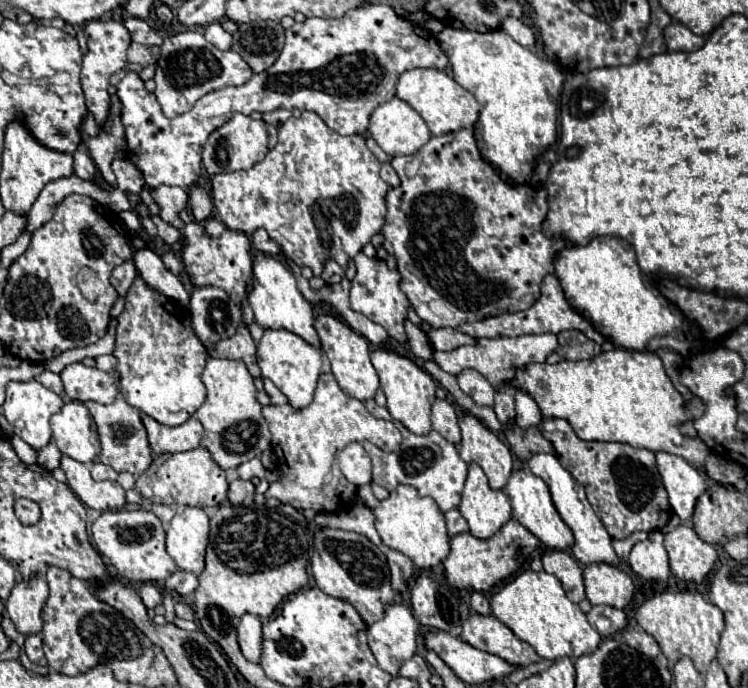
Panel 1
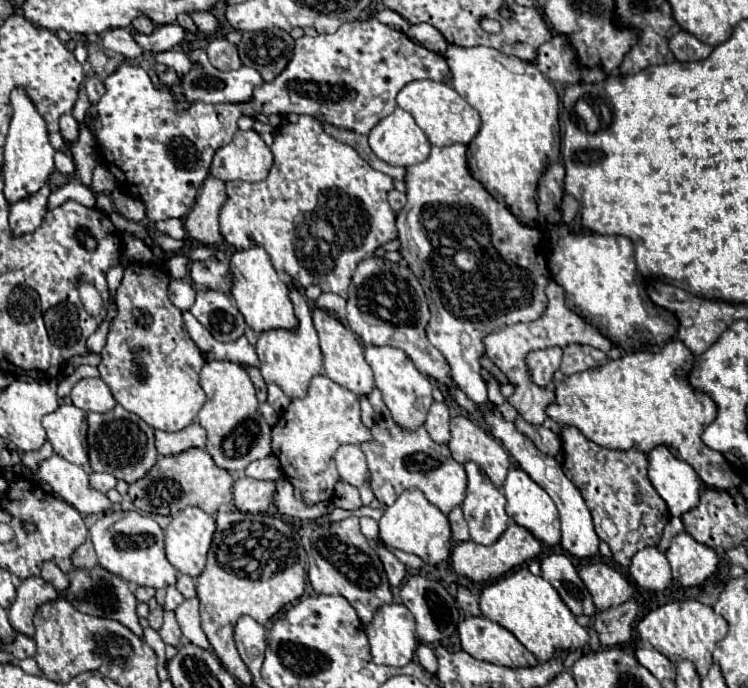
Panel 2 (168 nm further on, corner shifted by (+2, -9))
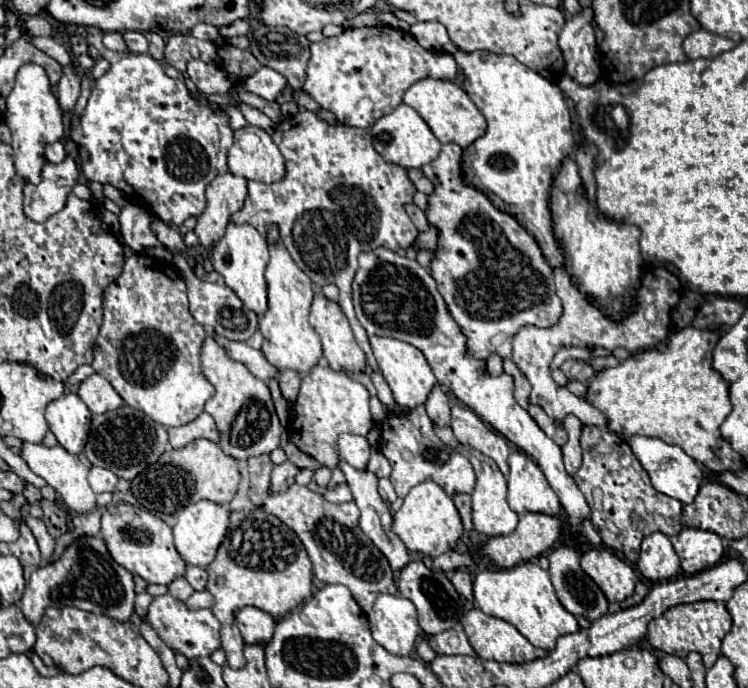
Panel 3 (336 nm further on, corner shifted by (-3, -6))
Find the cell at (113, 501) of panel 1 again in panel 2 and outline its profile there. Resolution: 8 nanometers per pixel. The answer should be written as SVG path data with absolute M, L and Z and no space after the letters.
M57 454L39 462L39 478L53 488L55 496L63 498L83 516L105 512L111 506L103 492L91 488L89 476L81 466L75 466Z

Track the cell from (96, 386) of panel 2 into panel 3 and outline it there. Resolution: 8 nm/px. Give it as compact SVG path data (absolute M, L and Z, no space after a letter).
M98 373L84 379L78 387L78 397L88 405L92 413L106 413L122 407L122 397L114 391L114 387Z

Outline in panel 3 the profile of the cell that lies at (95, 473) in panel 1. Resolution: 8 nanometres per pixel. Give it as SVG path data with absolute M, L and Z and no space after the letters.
M92 467L90 475L88 475L88 481L90 481L90 487L96 493L102 493L102 491L114 491L116 483L118 483L118 477L112 471L108 471L108 469Z

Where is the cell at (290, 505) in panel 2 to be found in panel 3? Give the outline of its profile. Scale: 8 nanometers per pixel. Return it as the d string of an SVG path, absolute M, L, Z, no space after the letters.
M344 483L344 485L340 485L338 489L326 491L326 493L324 493L324 499L330 501L330 503L344 503L344 501L350 501L350 499L352 499L352 493L350 493L350 487Z

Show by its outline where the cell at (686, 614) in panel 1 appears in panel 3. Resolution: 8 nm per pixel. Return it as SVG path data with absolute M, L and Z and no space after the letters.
M696 601L688 605L670 607L664 615L652 619L648 623L648 641L654 649L678 655L680 659L696 651L702 655L704 667L710 669L720 655L720 641L730 631L730 627L732 627L732 617L724 605L718 605L714 601Z

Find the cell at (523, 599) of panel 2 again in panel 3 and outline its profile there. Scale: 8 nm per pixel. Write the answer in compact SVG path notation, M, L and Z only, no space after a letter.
M520 563L512 569L482 571L474 579L474 599L486 615L504 619L512 623L534 647L552 651L560 635L576 633L580 629L576 617L564 609L558 601L548 571L540 569L536 563Z

